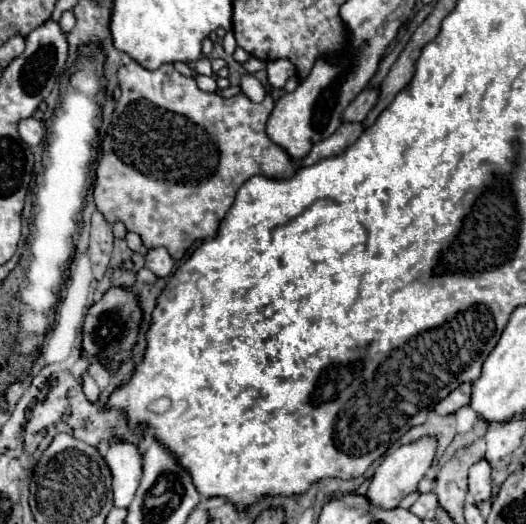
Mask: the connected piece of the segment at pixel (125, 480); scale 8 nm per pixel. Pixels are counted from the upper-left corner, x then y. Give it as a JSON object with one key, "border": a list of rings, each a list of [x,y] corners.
{"border":[[[108,442],[104,460],[112,472],[112,492],[114,506],[128,508],[142,476],[142,456],[134,444],[128,442]]]}

